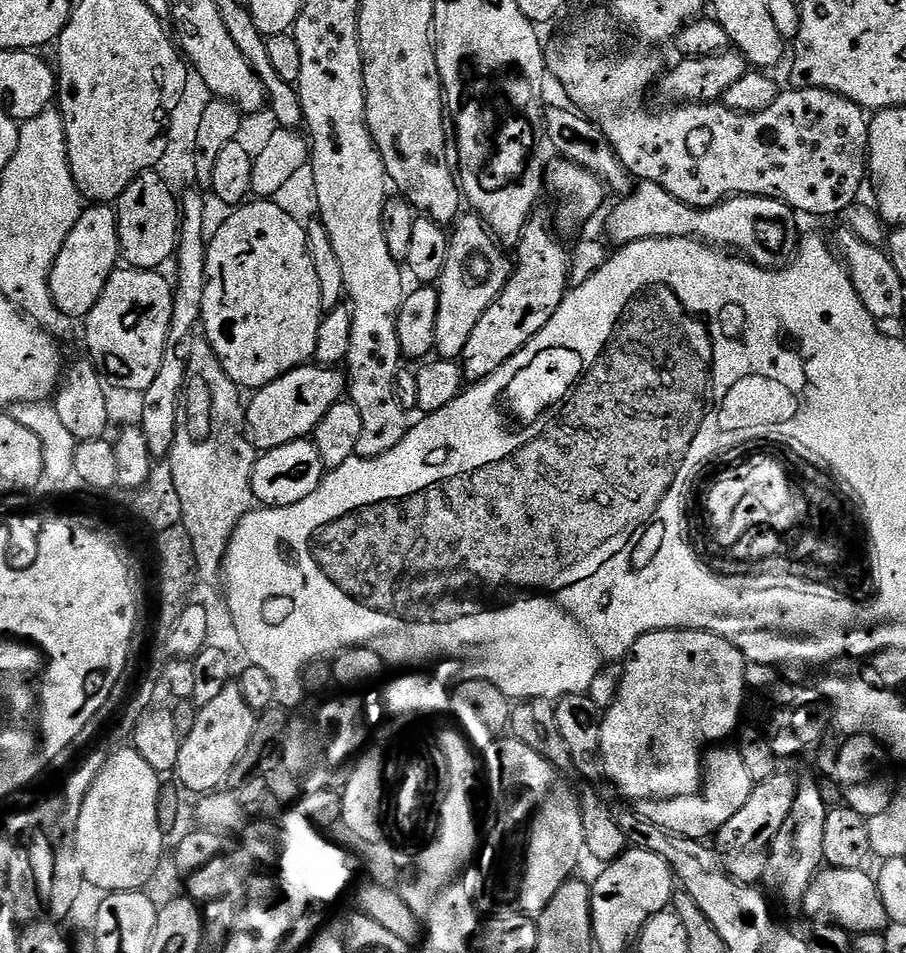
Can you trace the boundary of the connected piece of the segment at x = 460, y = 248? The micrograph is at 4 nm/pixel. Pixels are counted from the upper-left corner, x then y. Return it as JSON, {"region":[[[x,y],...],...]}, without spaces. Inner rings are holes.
{"region":[[[464,214],[455,221],[448,241],[446,266],[438,281],[438,326],[434,326],[434,338],[436,339],[435,355],[439,359],[459,361],[463,357],[466,342],[470,338],[474,326],[478,326],[478,318],[482,318],[482,314],[486,314],[486,310],[490,310],[490,306],[498,298],[498,294],[502,294],[506,282],[512,277],[514,267],[509,253],[507,256],[503,251],[507,252],[479,216]]]}

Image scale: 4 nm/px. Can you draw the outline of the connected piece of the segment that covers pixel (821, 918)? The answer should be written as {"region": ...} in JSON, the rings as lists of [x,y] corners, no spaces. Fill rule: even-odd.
{"region":[[[825,867],[816,875],[810,890],[806,892],[802,912],[816,920],[817,925],[836,924],[849,934],[884,932],[890,924],[886,906],[882,906],[882,894],[878,894],[875,879],[866,873],[864,868],[842,870]]]}

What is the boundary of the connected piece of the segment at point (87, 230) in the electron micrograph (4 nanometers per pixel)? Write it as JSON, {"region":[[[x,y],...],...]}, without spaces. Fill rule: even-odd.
{"region":[[[108,206],[85,207],[81,211],[78,222],[70,230],[70,234],[66,234],[66,242],[62,242],[62,250],[58,250],[58,258],[50,270],[50,282],[48,283],[50,294],[61,317],[73,316],[77,322],[83,321],[90,314],[90,310],[94,310],[94,302],[98,302],[110,274],[116,271],[121,260],[115,211]]]}

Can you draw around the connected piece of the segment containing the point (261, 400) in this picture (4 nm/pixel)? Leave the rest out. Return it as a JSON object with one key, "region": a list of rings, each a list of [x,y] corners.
{"region":[[[309,362],[282,374],[264,388],[255,389],[252,401],[246,404],[246,432],[261,453],[311,437],[318,422],[326,418],[335,404],[341,403],[346,392],[346,376],[332,366],[317,366]]]}

